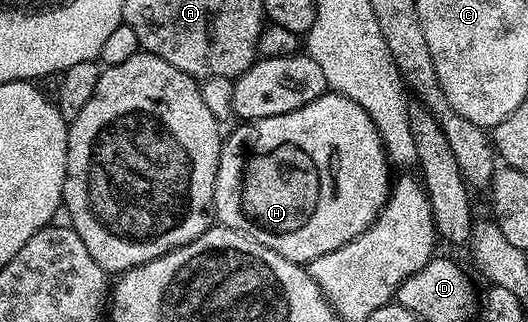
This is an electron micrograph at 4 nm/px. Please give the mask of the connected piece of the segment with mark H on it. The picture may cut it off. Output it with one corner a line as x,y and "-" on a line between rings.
327,94
308,102
308,106
300,106
300,110
292,110
288,114
276,114
272,118
260,118
237,125
231,136
225,137
222,145
222,153
218,159
218,173
216,174
216,186
214,187
213,215
217,223
223,228
235,228
246,236
251,236
256,242
276,250
284,258
292,262
306,266
310,261
352,242
355,238
365,232
378,218
378,213
386,206
386,197
390,194
392,187
391,165
386,158
386,150
382,146
382,136
376,130
372,118
356,102
337,94

